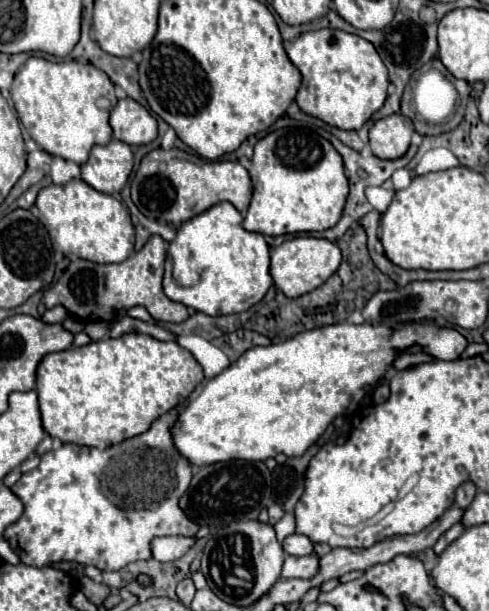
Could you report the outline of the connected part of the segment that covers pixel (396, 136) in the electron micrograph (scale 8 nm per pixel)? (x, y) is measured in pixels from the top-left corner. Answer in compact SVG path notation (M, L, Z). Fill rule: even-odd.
M395 113L373 123L373 127L369 129L369 145L379 159L397 159L409 149L411 135L411 119Z

